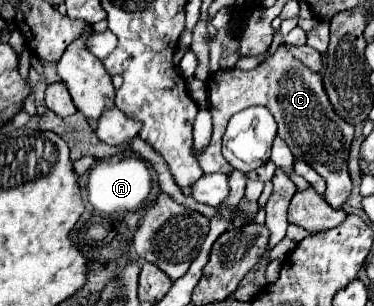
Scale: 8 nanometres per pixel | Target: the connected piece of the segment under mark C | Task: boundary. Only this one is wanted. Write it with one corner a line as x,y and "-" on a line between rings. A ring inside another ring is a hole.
277,48
277,52
259,64
257,68
243,72
243,70
219,70
213,72
207,80
207,92
209,92
209,112
213,116
213,134
209,140
209,146
203,148
203,152
197,152
193,148
193,156
197,158
201,170
205,174
223,172
229,174
233,168
221,154
221,138
225,132
225,124
229,118
250,106
265,106
273,114
279,130
277,134
289,144
293,156
297,160
305,160
311,164
327,182
325,200
333,208
343,208
343,204
349,200
353,182
349,178
347,170
347,156
349,146
353,140
353,126
337,116
333,110
327,92
321,82
321,74
309,72
305,66
297,64
285,48

